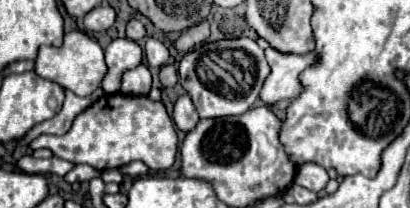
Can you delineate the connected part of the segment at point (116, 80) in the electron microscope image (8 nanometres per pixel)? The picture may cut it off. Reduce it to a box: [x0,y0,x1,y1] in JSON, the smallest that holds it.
[102,39,142,93]

